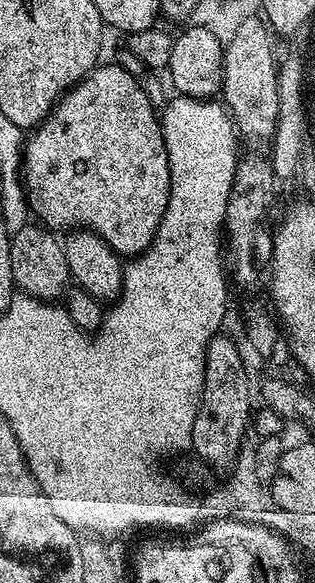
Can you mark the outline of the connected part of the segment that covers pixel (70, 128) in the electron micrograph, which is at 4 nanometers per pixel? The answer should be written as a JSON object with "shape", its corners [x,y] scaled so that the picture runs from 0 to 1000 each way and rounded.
{"shape":[[[365,108],[308,110],[305,117],[279,127],[276,132],[219,153],[213,161],[190,168],[156,194],[146,206],[127,209],[111,221],[86,230],[76,244],[76,261],[70,264],[70,302],[76,307],[76,321],[83,326],[83,343],[95,353],[98,364],[114,365],[130,381],[149,391],[168,396],[241,396],[267,395],[305,400],[330,412],[365,434],[390,437],[397,443],[416,444],[457,432],[483,413],[495,408],[495,391],[508,388],[514,369],[533,353],[540,341],[540,328],[546,326],[546,281],[533,276],[533,261],[527,259],[527,245],[514,232],[514,218],[508,216],[508,202],[502,187],[483,182],[483,173],[470,168],[463,154],[444,148],[448,141],[425,129],[413,129],[387,113]]]}

